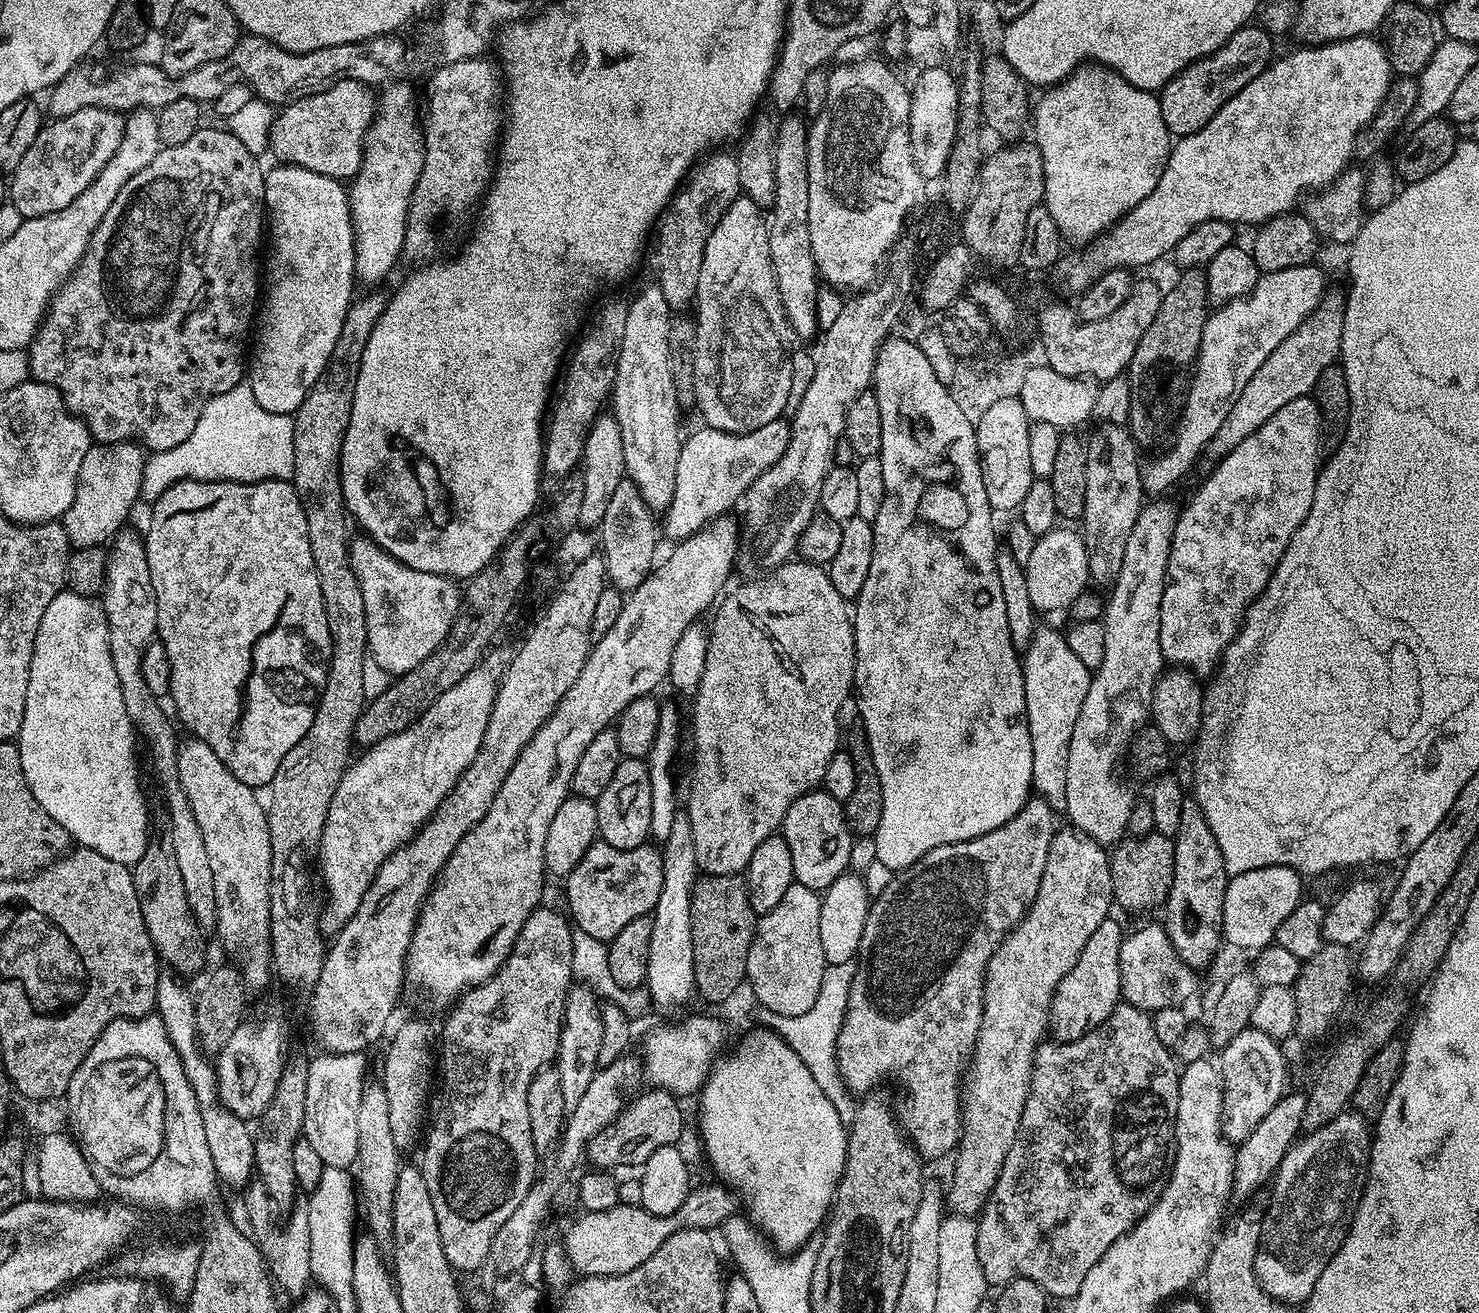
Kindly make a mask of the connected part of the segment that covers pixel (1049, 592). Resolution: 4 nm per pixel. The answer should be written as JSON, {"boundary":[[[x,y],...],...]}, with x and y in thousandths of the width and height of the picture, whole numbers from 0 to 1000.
{"boundary":[[[714,401],[711,404],[701,411],[694,430],[692,430],[694,437],[694,449],[696,449],[696,458],[701,467],[717,466],[724,464],[727,457],[736,447],[736,423],[733,409],[730,404]]]}

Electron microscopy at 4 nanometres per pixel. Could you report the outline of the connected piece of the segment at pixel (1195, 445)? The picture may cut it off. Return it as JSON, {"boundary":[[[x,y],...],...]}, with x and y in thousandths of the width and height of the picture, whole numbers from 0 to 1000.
{"boundary":[[[888,200],[863,207],[854,208],[842,225],[838,225],[830,232],[824,232],[817,240],[815,248],[813,251],[811,268],[809,271],[807,283],[805,284],[806,290],[803,292],[803,302],[801,305],[801,315],[798,317],[795,333],[785,347],[773,351],[771,366],[773,368],[774,375],[782,376],[779,375],[783,374],[784,369],[787,372],[792,372],[805,358],[806,353],[811,349],[811,344],[813,347],[817,337],[824,329],[824,324],[829,321],[829,315],[832,315],[836,304],[840,300],[840,297],[842,297],[842,292],[848,288],[848,285],[851,285],[851,280],[856,276],[856,273],[859,273],[859,270],[861,270],[861,267],[864,267],[867,260],[870,260],[870,257],[872,257],[872,254],[875,254],[875,251],[878,251],[878,248],[880,248],[883,241],[892,233],[892,229],[895,228],[897,217],[895,217],[895,207],[891,202],[892,200]]]}

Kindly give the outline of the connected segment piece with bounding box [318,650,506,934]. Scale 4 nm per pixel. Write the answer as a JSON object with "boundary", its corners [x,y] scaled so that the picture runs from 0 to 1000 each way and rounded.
{"boundary":[[[335,495],[331,496],[320,507],[320,510],[318,510],[318,513],[315,513],[315,516],[310,519],[310,522],[304,522],[304,526],[295,532],[277,554],[266,561],[258,562],[247,572],[249,573],[247,576],[241,575],[233,586],[222,615],[222,622],[219,626],[215,647],[215,667],[216,669],[216,667],[219,669],[219,673],[222,676],[222,692],[220,695],[218,692],[216,698],[217,710],[227,711],[233,706],[233,703],[242,693],[247,678],[260,659],[260,654],[271,643],[278,640],[284,630],[292,624],[295,615],[304,606],[306,599],[311,594],[311,590],[319,583],[326,568],[326,562],[329,559],[329,553],[341,508],[342,500]]]}

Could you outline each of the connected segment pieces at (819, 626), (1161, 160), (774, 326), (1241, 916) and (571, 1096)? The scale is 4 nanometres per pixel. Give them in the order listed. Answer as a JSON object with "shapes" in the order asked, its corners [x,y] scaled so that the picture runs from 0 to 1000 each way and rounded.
{"shapes":[[[[538,425],[514,438],[517,439],[496,449],[495,452],[493,450],[486,458],[483,464],[484,470],[481,472],[481,478],[478,479],[477,507],[475,510],[475,519],[469,531],[471,540],[468,542],[468,554],[471,557],[471,589],[468,591],[468,604],[465,606],[464,621],[467,626],[467,632],[469,635],[471,662],[480,667],[497,667],[502,665],[513,641],[528,633],[531,617],[534,617],[537,610],[556,598],[558,585],[569,567],[568,538],[577,524],[579,493],[576,482],[575,460],[569,455],[569,452],[567,452],[567,449],[564,449],[564,443],[561,443],[559,435],[554,430],[548,430]]],[[[734,47],[727,52],[716,64],[709,66],[704,73],[706,74],[701,79],[700,77],[699,79],[699,101],[700,97],[699,108],[705,117],[705,123],[706,124],[706,151],[705,155],[710,160],[710,166],[713,166],[713,170],[715,171],[717,180],[723,187],[735,187],[738,185],[740,181],[746,179],[767,157],[769,157],[769,154],[772,154],[772,151],[775,151],[775,148],[778,148],[778,145],[780,145],[780,142],[783,142],[783,136],[786,136],[786,129],[788,126],[790,119],[792,117],[794,104],[790,100],[788,93],[786,93],[786,81],[784,75],[780,71],[773,70],[764,62],[761,62],[759,59],[759,56],[756,56],[752,52],[748,52],[747,49]]],[[[498,149],[495,155],[487,165],[487,168],[481,171],[481,177],[477,184],[477,193],[475,196],[475,206],[472,211],[471,222],[469,229],[469,243],[471,245],[471,268],[469,269],[469,297],[471,298],[470,310],[473,311],[476,316],[475,322],[479,326],[485,326],[489,329],[506,329],[513,327],[513,324],[518,324],[518,321],[523,321],[531,316],[530,310],[535,302],[535,271],[533,269],[533,259],[534,256],[533,247],[530,240],[529,224],[527,223],[526,215],[519,187],[519,168],[507,150]]],[[[853,660],[832,668],[826,688],[827,715],[836,722],[851,724],[857,721],[863,715],[864,705],[867,705],[879,689],[882,682],[881,673],[879,665],[864,660]]],[[[391,749],[385,753],[381,766],[381,775],[379,778],[378,800],[376,813],[378,815],[378,823],[380,824],[380,838],[382,848],[387,847],[394,833],[396,832],[402,817],[404,814],[404,799],[407,794],[407,778],[406,765],[400,752]]]]}

